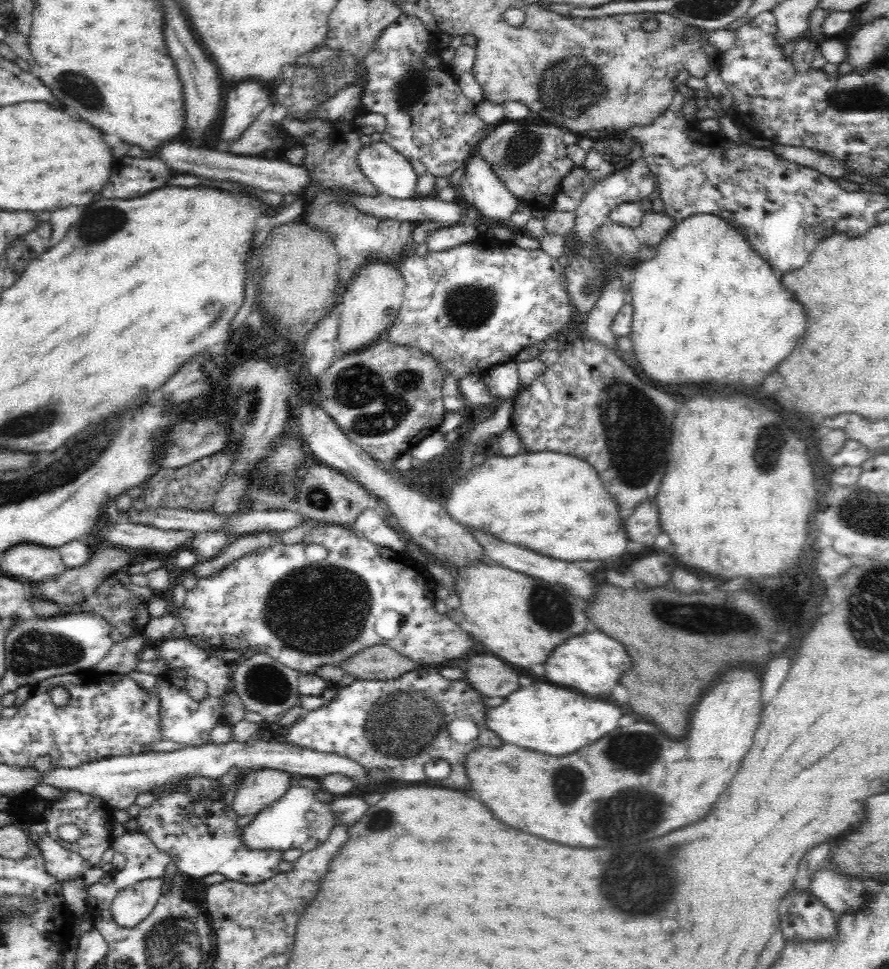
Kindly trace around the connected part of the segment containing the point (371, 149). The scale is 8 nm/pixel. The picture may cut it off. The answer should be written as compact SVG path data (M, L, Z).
M379 141L363 145L357 163L379 194L400 200L414 199L417 175L402 155L390 145Z

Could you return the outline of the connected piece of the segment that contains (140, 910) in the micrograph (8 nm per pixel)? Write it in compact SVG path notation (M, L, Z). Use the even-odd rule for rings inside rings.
M148 881L124 888L110 905L114 921L123 928L137 926L149 916L150 910L161 896L160 886Z

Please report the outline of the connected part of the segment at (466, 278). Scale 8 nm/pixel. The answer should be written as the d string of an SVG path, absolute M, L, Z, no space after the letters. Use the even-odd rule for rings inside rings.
M482 237L479 241L461 244L442 252L430 251L424 258L410 255L404 262L401 262L399 271L404 281L404 300L401 304L399 315L387 330L385 339L396 345L406 345L410 348L420 349L422 352L430 354L434 361L439 364L445 377L442 395L447 412L455 412L466 406L466 399L460 391L460 381L464 380L464 378L468 378L470 374L484 374L493 366L514 361L518 353L524 348L528 348L528 346L542 348L544 340L554 339L557 334L562 334L562 330L570 330L570 326L574 326L574 314L576 312L562 283L562 267L560 267L556 259L550 257L542 249L524 250L509 242L491 243Z

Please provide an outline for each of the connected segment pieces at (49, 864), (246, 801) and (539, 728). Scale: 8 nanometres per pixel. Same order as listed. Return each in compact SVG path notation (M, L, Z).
M48 835L40 840L39 850L45 860L45 870L60 882L80 880L88 872L88 866L76 853L64 850Z
M258 769L241 775L235 791L232 810L238 816L256 816L265 806L276 802L294 779L289 772Z
M536 682L506 696L504 704L488 710L484 718L490 732L500 736L504 744L514 744L518 748L561 757L572 754L612 732L618 726L621 716L620 704L613 700L596 700L570 689L564 690L552 684Z

